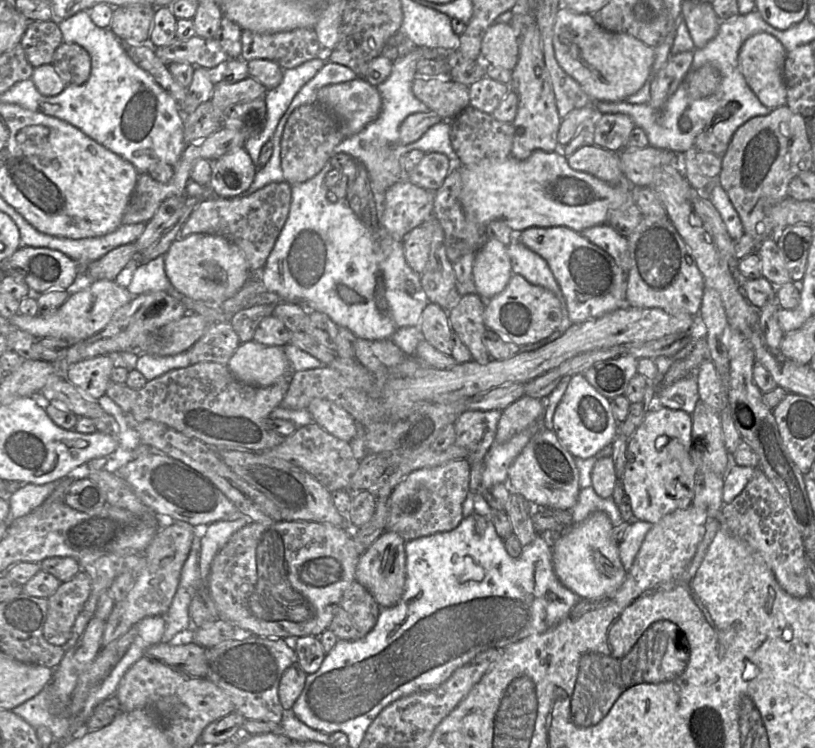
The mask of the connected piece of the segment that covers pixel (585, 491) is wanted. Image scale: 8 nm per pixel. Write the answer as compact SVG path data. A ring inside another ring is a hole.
M592 486L580 489L577 502L570 511L573 524L583 522L589 515L596 511L605 512L613 527L623 522L619 507L614 503L612 497L601 498L596 494Z

